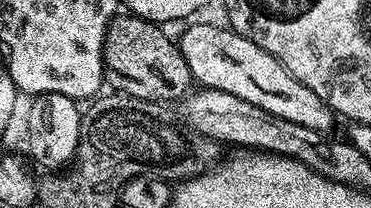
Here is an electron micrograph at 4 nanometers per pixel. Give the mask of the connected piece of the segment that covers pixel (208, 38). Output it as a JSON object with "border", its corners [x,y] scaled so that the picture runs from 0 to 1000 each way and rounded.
{"border":[[[553,106],[518,115],[504,125],[512,130],[491,163],[488,192],[482,173],[477,216],[528,399],[628,452],[765,582],[822,606],[865,649],[887,639],[903,582],[898,524],[844,433],[782,361],[736,264],[615,130],[590,135]]]}

